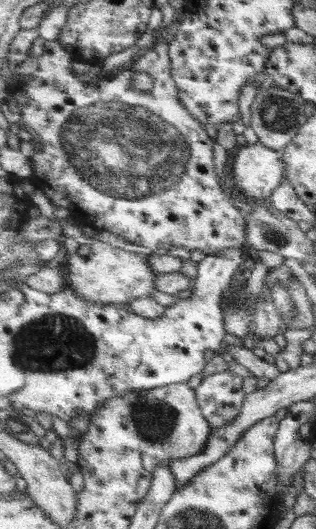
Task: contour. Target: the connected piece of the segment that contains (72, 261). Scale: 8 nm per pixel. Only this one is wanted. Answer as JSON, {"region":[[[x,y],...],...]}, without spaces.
{"region":[[[94,240],[91,245],[83,244],[81,249],[73,255],[67,254],[66,267],[69,270],[66,285],[71,286],[79,296],[84,296],[86,300],[94,304],[128,305],[137,298],[156,292],[157,280],[161,278],[160,274],[154,271],[149,256],[114,247],[98,240]]]}

